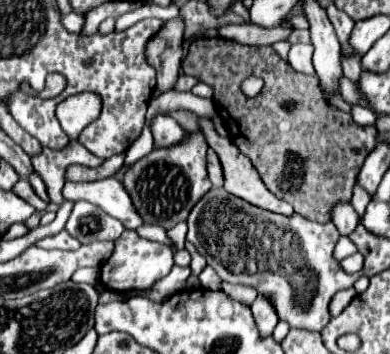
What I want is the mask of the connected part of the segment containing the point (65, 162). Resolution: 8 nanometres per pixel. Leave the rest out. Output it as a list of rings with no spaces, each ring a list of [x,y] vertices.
[[[71,141],[65,149],[43,149],[41,155],[35,155],[33,159],[33,167],[39,173],[39,177],[47,183],[47,195],[49,195],[49,203],[53,205],[61,205],[63,203],[63,175],[65,169],[73,163],[81,163],[86,167],[95,168],[101,165],[101,159],[93,157],[83,145],[79,145],[79,141]]]

